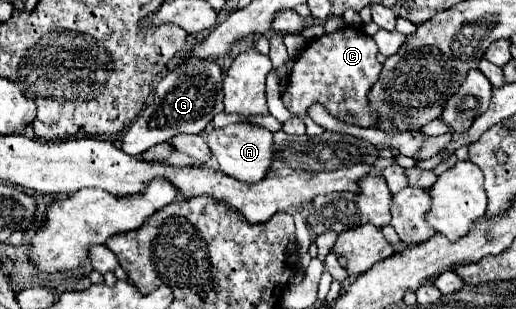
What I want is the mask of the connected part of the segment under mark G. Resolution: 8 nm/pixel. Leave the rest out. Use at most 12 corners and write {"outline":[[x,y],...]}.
{"outline":[[217,62],[169,68],[121,150],[199,134],[223,110]]}

